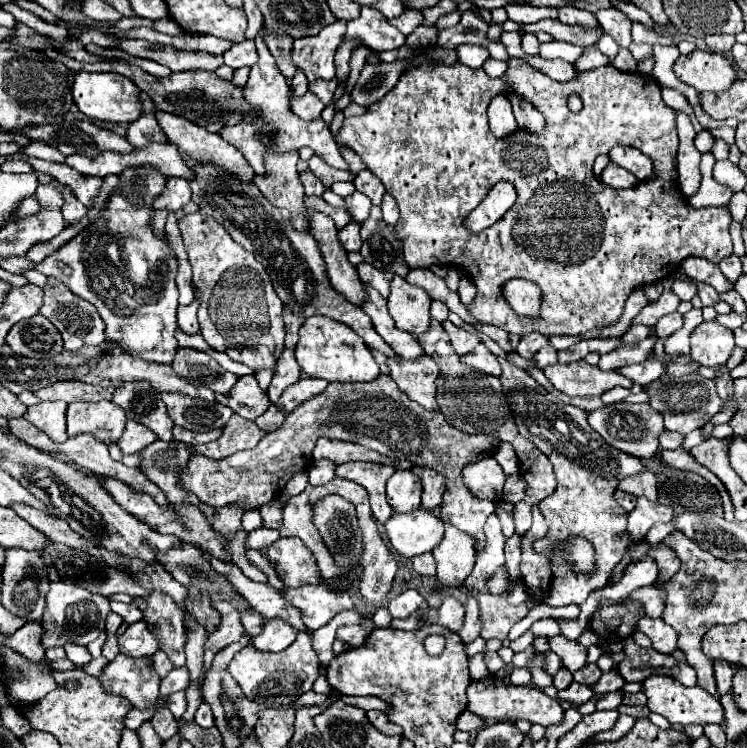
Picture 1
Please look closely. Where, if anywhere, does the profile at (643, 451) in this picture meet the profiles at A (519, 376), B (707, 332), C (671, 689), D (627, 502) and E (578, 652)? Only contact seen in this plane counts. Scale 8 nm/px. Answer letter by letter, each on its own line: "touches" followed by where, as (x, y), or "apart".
A: touches (609, 443)
B: apart
C: apart
D: apart
E: apart

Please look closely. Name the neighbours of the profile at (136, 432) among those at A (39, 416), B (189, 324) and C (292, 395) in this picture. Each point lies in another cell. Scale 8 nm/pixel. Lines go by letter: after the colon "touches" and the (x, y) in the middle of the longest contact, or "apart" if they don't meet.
A: apart
B: apart
C: apart

